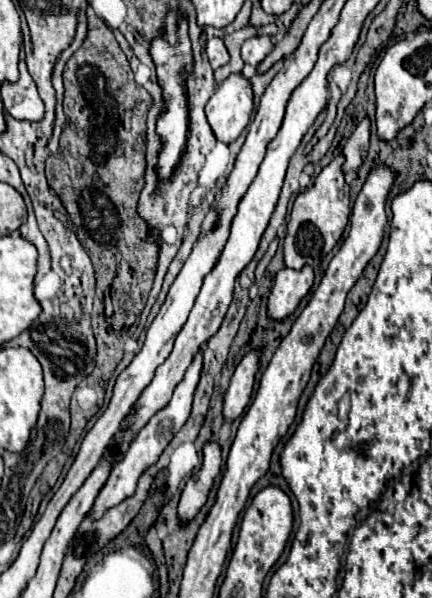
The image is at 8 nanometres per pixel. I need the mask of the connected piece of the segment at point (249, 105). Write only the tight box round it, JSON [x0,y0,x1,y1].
[205,74,253,142]

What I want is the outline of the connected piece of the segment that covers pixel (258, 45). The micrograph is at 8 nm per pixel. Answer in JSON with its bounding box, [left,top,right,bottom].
[241,36,273,66]

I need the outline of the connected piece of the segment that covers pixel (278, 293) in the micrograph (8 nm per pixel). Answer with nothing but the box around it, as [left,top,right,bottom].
[267,266,313,320]

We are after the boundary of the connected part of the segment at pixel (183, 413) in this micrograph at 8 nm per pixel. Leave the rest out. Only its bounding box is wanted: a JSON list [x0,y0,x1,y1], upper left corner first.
[89,348,203,518]

